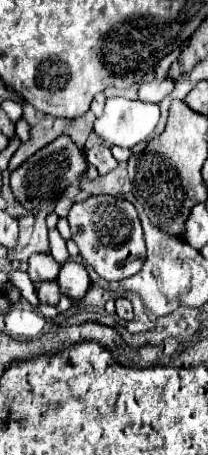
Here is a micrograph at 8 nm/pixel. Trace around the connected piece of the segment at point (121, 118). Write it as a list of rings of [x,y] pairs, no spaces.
[[[108,99],[102,117],[94,123],[94,133],[106,145],[118,145],[132,149],[140,141],[146,141],[154,131],[160,117],[156,103],[142,103],[130,99]]]

